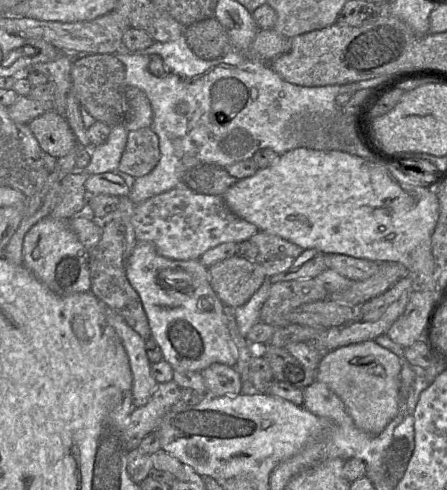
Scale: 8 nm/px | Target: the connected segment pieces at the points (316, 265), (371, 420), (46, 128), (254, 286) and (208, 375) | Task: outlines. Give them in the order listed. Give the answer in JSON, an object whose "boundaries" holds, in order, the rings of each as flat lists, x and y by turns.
{"boundaries":[[[306,249,284,272,270,277,271,284,281,281,310,279,317,277,327,269,325,253,317,249]],[[368,340,324,354,318,365,316,379,325,383,342,400,359,430,379,434,399,413,401,369,397,355,374,340]],[[55,109,33,119,28,127,41,149,54,158,67,155,77,146,77,140,66,119]],[[239,255,216,262,208,272,212,289,231,308,247,303,267,278,260,264]],[[213,363,200,371,205,381,207,394,215,397,241,394,242,382,234,367]]]}

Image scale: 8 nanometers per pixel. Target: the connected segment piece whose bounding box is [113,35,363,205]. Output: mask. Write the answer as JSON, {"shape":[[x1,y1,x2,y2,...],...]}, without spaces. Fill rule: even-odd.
{"shape":[[184,35,171,42,154,42,150,47,137,53,131,53,123,45,113,55,125,67,127,86,140,89,148,98,153,112,149,128,157,135,159,141,160,160,150,173,134,178,119,170,113,172,127,180,128,197,135,205,178,187,181,185,184,172,196,165,210,163,226,167,251,159,257,151,265,148,282,155,304,146,306,132,311,132,312,125,320,124,322,119,326,119,322,116,336,116,337,112,341,112,343,106,336,104,337,95,363,89,363,81,321,87,297,86,284,81,268,63,249,59,244,53,237,51,215,60,202,60,190,50],[152,55,158,55,162,59,161,63,156,63,155,67,158,66,159,70,153,74,148,71]]}

